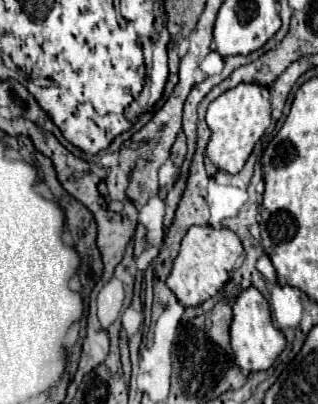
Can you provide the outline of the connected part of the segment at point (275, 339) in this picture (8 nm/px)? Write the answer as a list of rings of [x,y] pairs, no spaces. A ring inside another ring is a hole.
[[[253,286],[243,290],[233,304],[233,320],[231,320],[231,328],[229,328],[229,340],[231,340],[231,348],[235,352],[235,364],[239,364],[239,368],[243,368],[243,372],[247,372],[247,374],[271,368],[287,344],[285,336],[271,322],[271,312],[269,312],[267,300]]]

